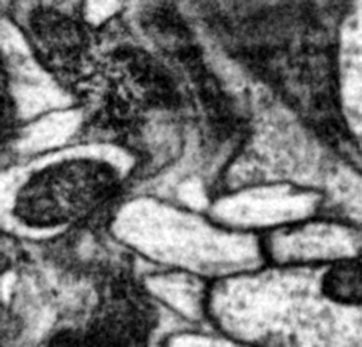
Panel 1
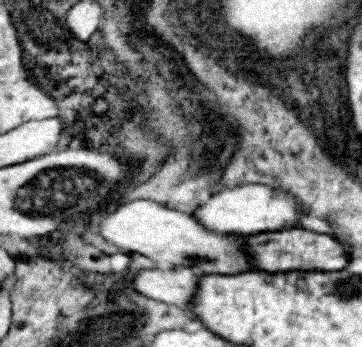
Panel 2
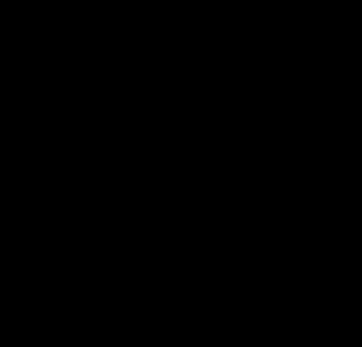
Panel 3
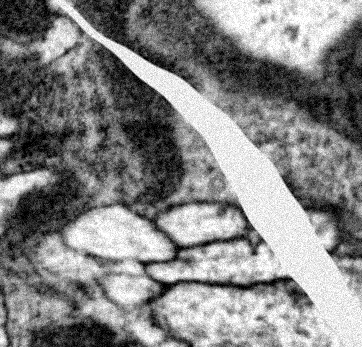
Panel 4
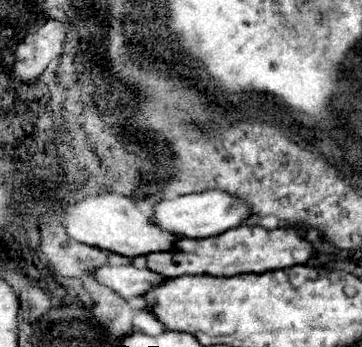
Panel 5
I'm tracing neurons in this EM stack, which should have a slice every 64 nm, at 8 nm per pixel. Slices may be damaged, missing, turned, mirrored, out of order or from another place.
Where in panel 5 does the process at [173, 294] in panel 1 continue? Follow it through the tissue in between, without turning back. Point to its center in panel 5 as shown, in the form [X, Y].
[127, 280]

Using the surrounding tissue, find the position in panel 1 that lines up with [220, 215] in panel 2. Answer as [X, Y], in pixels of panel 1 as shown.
[218, 215]

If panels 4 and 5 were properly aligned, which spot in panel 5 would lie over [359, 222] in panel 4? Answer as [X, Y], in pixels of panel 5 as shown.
[339, 235]

